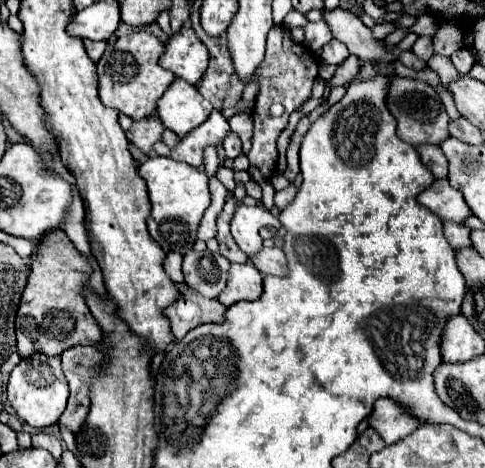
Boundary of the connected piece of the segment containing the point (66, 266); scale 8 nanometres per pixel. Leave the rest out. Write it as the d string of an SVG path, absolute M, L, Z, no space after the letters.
M54 229L40 239L32 255L28 283L22 291L16 313L16 341L20 357L30 357L34 353L54 357L76 345L100 343L102 329L82 297L82 285L88 283L90 275L92 267L88 259L78 253L62 229Z

